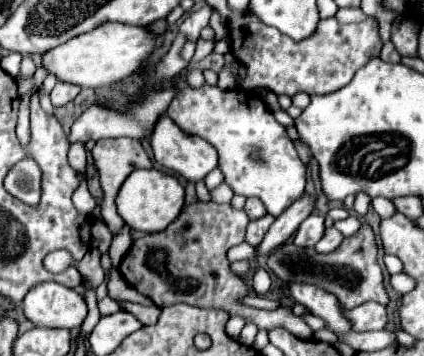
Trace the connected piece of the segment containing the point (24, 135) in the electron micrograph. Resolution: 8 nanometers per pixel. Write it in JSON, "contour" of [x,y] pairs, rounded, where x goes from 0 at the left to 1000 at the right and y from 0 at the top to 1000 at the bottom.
{"contour":[[[78,258],[73,264],[59,264],[50,275],[50,303],[45,303],[45,343],[40,343],[40,388],[50,404],[64,404],[68,399],[68,281],[73,281]]]}

